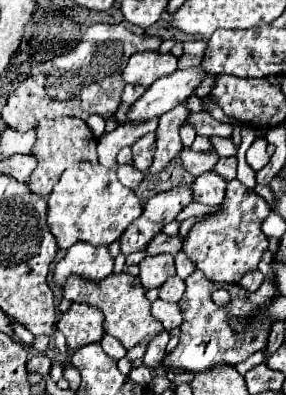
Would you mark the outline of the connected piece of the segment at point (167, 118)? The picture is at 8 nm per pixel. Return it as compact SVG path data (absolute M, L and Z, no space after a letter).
M178 105L176 109L164 113L160 117L158 129L156 129L156 153L154 153L154 163L148 169L148 175L160 173L180 151L182 151L182 141L178 135L178 129L182 121L188 115L186 105Z

